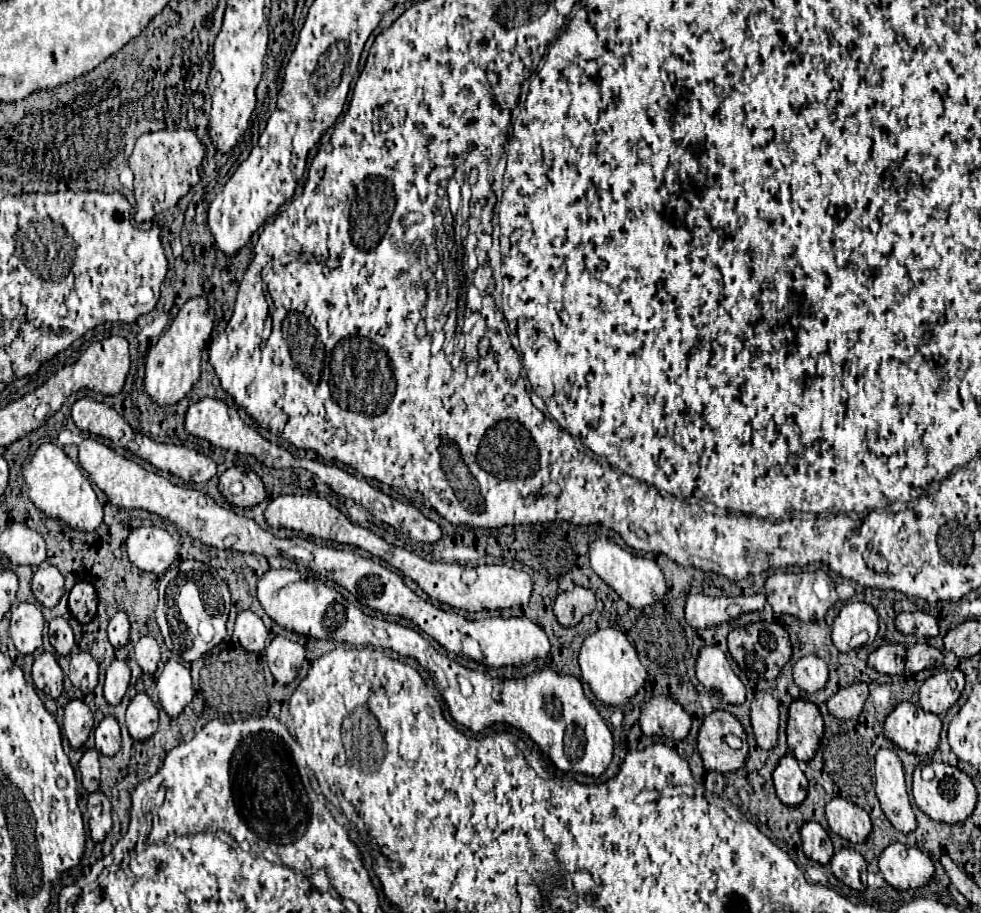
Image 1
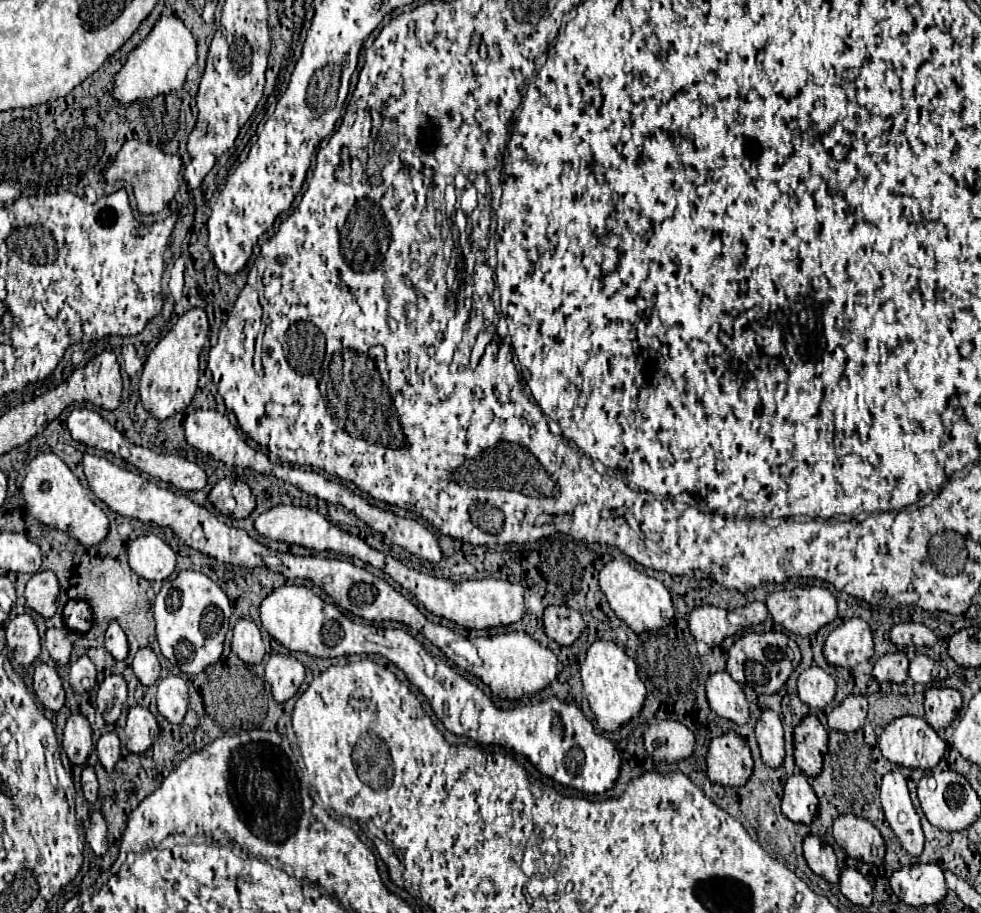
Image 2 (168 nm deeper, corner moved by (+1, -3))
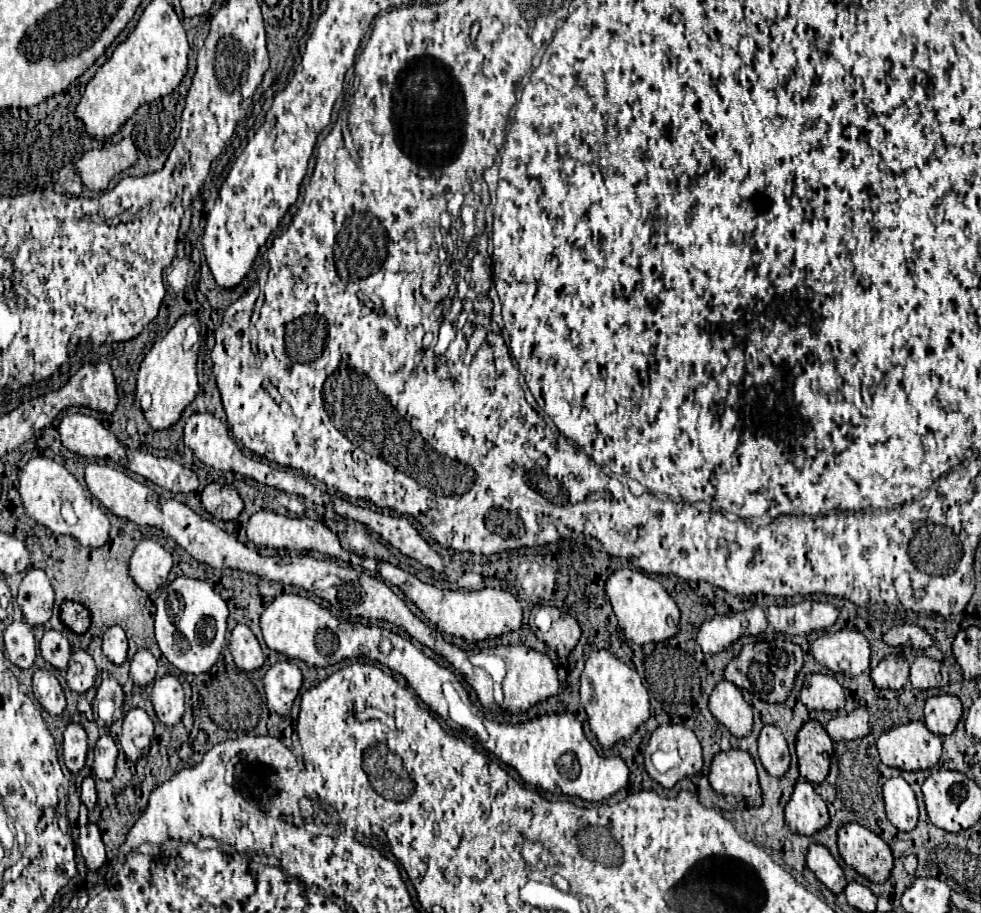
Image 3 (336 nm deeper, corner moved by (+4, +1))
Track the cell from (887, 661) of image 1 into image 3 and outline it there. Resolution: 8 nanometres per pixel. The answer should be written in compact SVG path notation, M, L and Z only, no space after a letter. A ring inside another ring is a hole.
M884 656L870 676L878 688L902 690L908 682L908 660L904 656Z

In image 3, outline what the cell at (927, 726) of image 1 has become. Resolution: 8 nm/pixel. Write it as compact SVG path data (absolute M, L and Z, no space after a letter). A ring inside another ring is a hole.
M920 720L890 728L888 732L884 732L878 738L876 746L878 746L878 752L880 752L882 764L892 766L892 768L900 768L900 770L910 770L910 772L932 768L934 764L938 764L940 754L942 754L942 738L936 736L934 732L930 732L926 728L926 724L920 722Z

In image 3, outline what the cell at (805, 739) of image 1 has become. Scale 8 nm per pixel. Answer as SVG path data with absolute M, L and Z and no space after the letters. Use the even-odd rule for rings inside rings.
M808 720L796 736L796 754L800 776L810 784L820 784L830 768L830 756L834 752L834 742L822 728L818 720Z

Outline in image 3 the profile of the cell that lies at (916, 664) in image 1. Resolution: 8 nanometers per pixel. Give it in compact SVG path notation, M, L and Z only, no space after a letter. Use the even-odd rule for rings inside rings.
M918 656L910 664L910 682L914 688L928 690L928 688L942 688L948 684L948 670L942 662Z

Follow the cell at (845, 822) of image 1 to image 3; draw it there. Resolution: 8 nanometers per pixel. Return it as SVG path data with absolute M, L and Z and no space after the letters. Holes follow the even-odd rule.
M846 824L838 830L842 860L870 882L884 882L892 870L890 846L872 830L860 824Z

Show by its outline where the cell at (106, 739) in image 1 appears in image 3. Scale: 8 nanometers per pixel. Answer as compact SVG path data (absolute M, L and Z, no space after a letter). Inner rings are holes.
M100 736L94 748L94 772L100 780L110 780L114 776L114 764L118 756L118 746L112 736Z

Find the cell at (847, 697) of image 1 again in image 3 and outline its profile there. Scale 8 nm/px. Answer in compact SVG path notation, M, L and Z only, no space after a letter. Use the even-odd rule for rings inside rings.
M854 708L848 714L838 714L830 718L830 722L826 724L826 732L834 742L862 738L868 734L868 730L870 730L870 724L868 724L866 708Z

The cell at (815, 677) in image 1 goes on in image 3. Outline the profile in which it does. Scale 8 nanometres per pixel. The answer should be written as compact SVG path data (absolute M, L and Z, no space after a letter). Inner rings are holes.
M808 674L800 700L808 710L838 710L844 706L844 690L832 674Z

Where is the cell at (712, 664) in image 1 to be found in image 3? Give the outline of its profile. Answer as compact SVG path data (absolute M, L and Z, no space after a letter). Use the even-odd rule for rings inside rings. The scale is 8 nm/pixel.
M718 682L710 694L708 706L712 716L734 736L744 738L752 732L752 708L732 682Z

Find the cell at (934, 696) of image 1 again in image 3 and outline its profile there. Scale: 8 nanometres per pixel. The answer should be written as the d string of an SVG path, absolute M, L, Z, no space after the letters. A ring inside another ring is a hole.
M942 694L942 696L932 696L926 700L924 708L924 724L940 736L952 734L960 716L962 716L962 704L956 696L952 694Z

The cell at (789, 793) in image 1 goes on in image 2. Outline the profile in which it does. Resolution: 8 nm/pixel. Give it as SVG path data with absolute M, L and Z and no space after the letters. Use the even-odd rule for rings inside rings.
M793 774L785 784L785 796L783 796L783 814L791 822L799 824L811 824L817 814L817 794L811 788L807 776Z

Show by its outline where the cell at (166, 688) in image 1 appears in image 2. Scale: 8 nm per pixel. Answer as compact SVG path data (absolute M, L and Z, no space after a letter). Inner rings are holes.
M167 676L159 682L157 708L171 724L183 722L183 716L187 712L187 704L189 704L187 682L181 676Z

